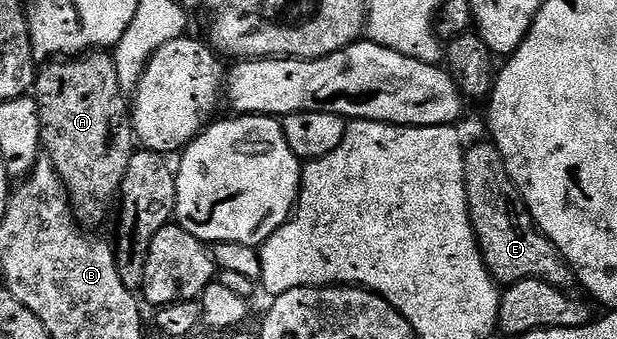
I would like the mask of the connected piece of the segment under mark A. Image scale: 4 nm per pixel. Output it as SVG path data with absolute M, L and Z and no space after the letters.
M95 49L77 57L47 63L50 64L43 71L41 68L37 72L32 88L33 98L38 101L41 150L64 185L75 219L83 228L98 227L105 221L110 206L119 198L122 182L128 173L128 161L136 150L134 133L127 119L128 99L116 73L114 56L105 50Z

